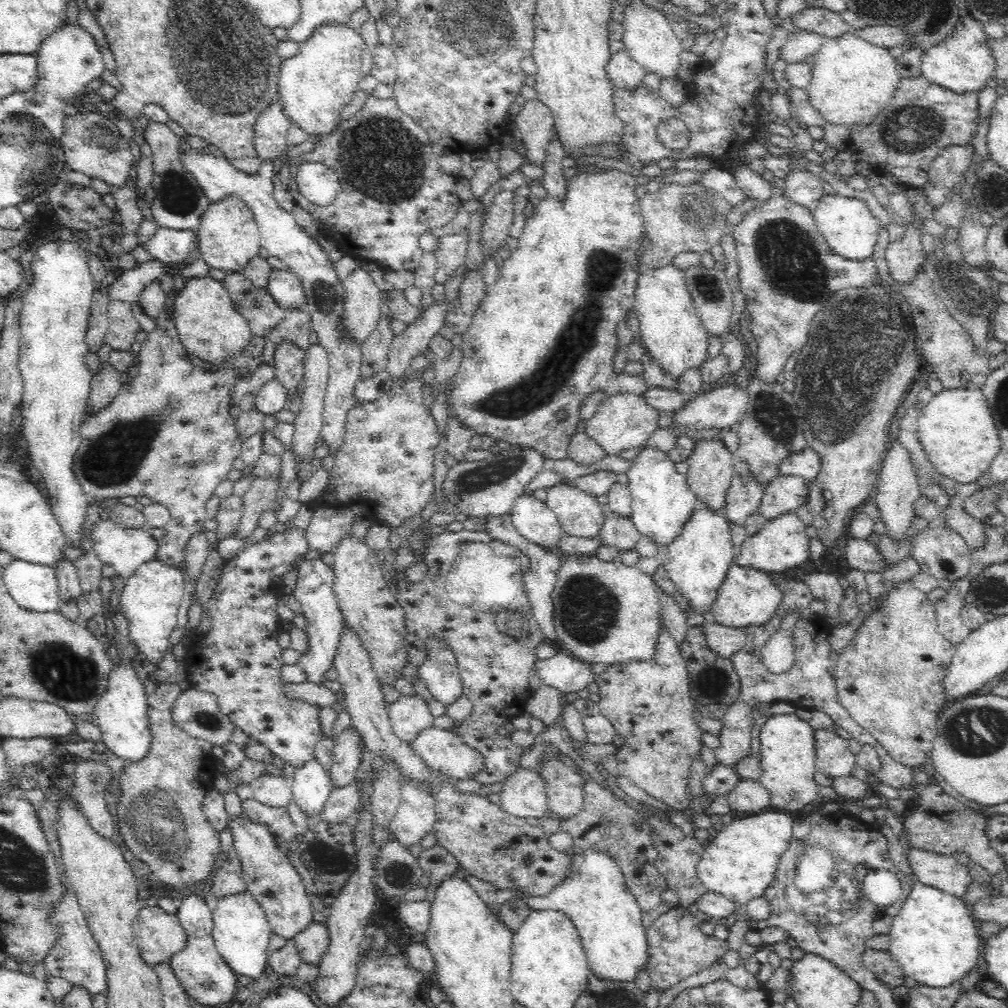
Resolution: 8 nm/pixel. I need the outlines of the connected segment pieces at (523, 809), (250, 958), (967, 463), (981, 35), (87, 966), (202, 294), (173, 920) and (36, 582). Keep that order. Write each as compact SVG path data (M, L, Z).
M518 768L500 790L500 808L521 819L540 818L548 813L545 781L538 771Z
M246 892L230 894L218 900L213 911L213 940L222 958L237 974L258 976L268 964L268 944L273 931L255 897Z
M964 385L943 389L924 408L916 422L916 433L927 460L946 478L959 485L976 482L989 470L1000 452L998 429L980 388Z
M970 14L962 16L950 36L928 48L921 57L921 74L930 82L948 88L956 94L977 92L987 86L988 78L993 76L995 64L988 53L983 24Z
M65 881L67 894L59 903L59 908L54 914L54 919L61 926L63 940L50 950L50 954L44 960L46 972L50 976L59 976L70 981L73 985L82 985L86 987L90 995L106 994L108 990L108 981L106 981L106 967L103 956L98 944L95 942L89 927L87 926L83 912L78 907L76 895L72 894L72 888Z
M210 275L186 279L174 300L174 322L180 340L197 360L216 363L241 348L252 336L246 319L236 312L224 285Z
M142 904L133 922L133 936L143 961L150 967L168 962L187 944L177 915L166 913L158 905Z
M14 559L4 568L3 575L8 592L23 609L58 611L61 600L54 568Z

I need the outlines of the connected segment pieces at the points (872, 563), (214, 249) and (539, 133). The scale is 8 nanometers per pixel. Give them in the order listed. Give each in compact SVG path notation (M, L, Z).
M846 538L844 550L846 564L862 572L884 572L885 562L881 562L877 548L866 539Z
M236 197L224 198L222 202L210 204L203 212L198 224L197 238L201 258L209 268L240 273L252 258L258 255L260 244L260 229L255 216Z
M538 97L528 100L512 114L512 126L517 126L528 149L528 159L543 166L548 141L554 134L554 119L550 109Z

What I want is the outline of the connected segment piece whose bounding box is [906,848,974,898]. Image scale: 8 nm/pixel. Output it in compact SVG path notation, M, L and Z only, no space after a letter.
M917 848L908 849L906 856L918 882L954 897L964 897L974 882L969 869L954 857L924 852Z

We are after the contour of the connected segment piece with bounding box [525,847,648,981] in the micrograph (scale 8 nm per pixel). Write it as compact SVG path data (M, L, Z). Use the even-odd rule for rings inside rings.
M586 847L570 853L570 876L562 878L544 896L531 896L525 902L531 909L558 909L576 926L590 970L600 978L634 980L648 960L646 928L635 894L628 889L619 862L606 849Z

